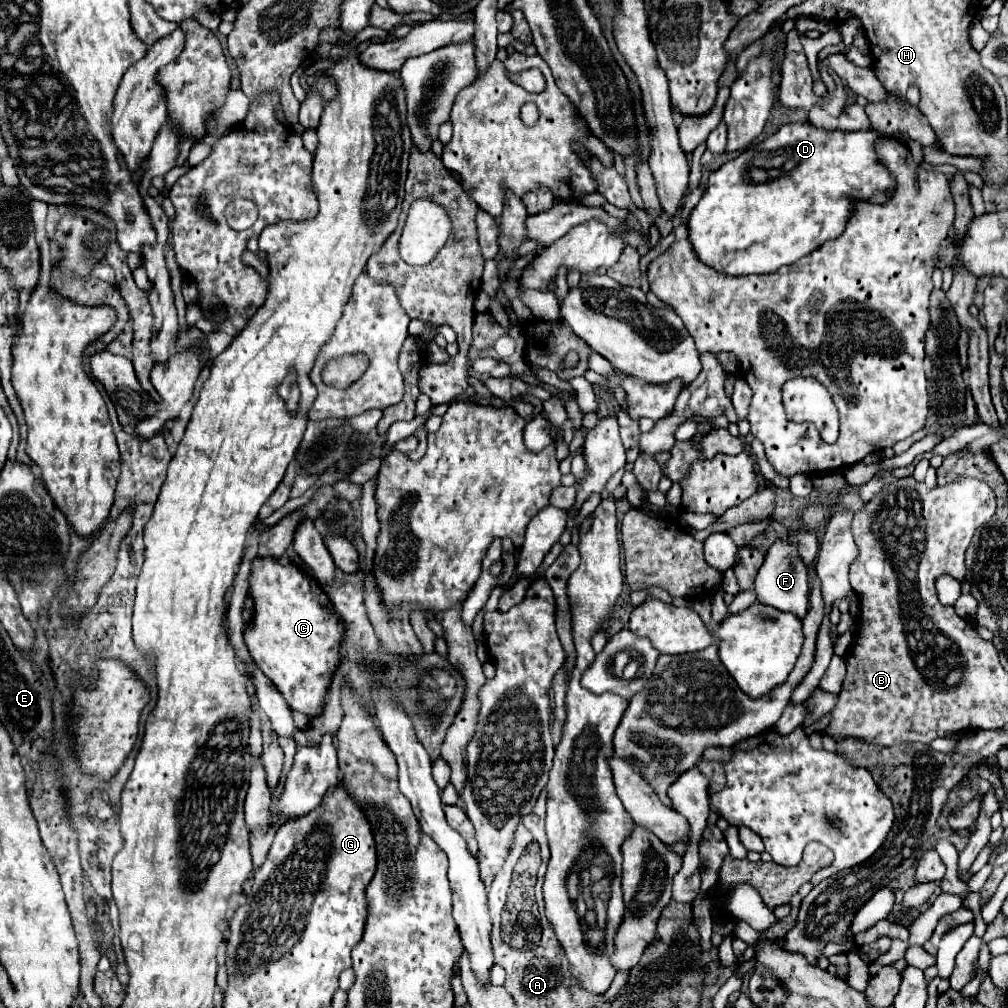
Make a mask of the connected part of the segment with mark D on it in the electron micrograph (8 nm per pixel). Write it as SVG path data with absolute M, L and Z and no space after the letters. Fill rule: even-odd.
M808 122L788 124L758 146L722 164L710 174L710 188L704 190L704 196L688 220L690 242L698 258L706 262L706 266L714 270L724 268L724 272L732 276L770 274L780 266L794 264L802 256L808 256L826 240L838 238L844 232L856 202L884 204L892 196L890 190L896 188L894 176L878 160L874 150L874 142L882 136L884 134L874 128L842 132L814 128Z

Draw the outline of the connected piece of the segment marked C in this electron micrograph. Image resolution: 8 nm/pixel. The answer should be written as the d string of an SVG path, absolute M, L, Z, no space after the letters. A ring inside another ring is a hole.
M258 536L250 540L238 570L238 578L230 590L230 608L226 614L228 634L230 634L230 642L238 650L238 656L246 656L246 660L252 658L250 668L254 668L254 672L250 672L250 676L258 698L258 708L270 718L272 728L278 736L294 738L294 732L298 730L298 726L294 724L292 710L298 710L308 716L322 714L322 708L326 704L326 692L332 684L332 676L338 670L340 658L342 658L340 650L342 650L344 624L330 608L326 610L318 602L318 598L312 596L310 580L298 568L282 566L274 558L256 560L258 542L260 542ZM250 570L252 570L252 576L250 576ZM248 580L250 580L250 596L254 600L254 628L250 628L250 632L242 632L244 630L242 604L248 592Z

